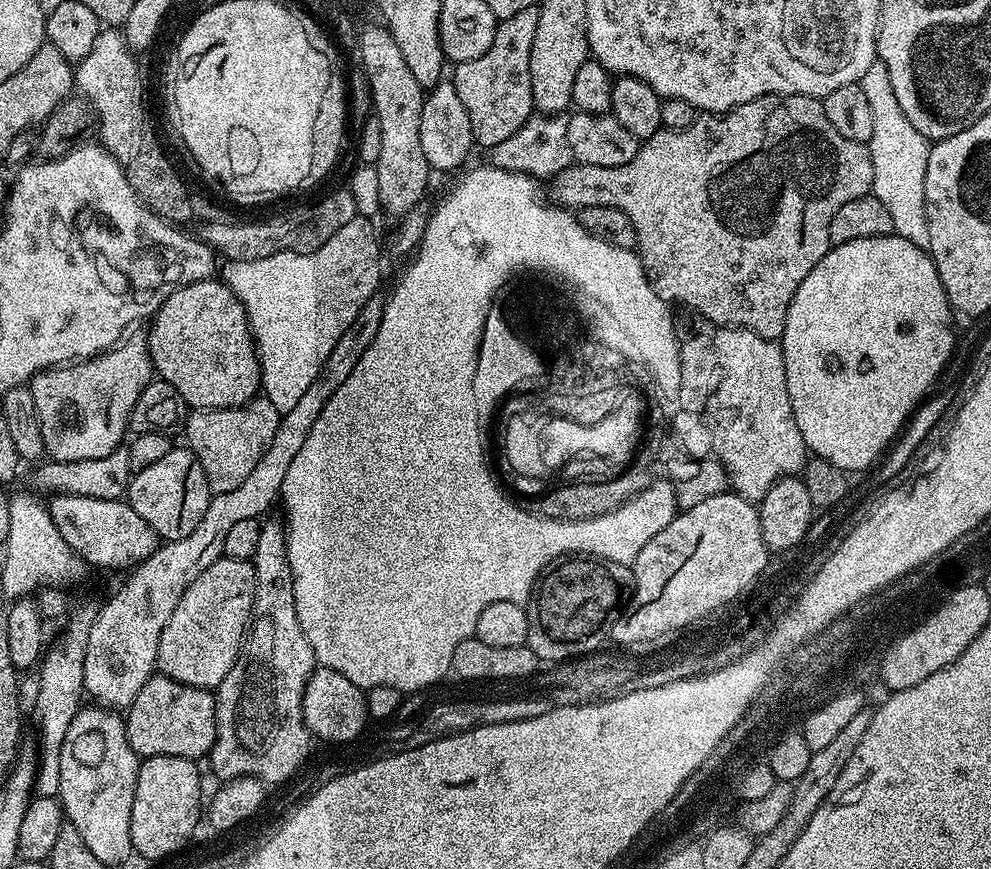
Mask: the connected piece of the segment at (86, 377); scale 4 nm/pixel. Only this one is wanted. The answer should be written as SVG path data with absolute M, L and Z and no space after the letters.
M125 339L116 345L115 348L108 349L107 352L100 353L99 356L93 356L91 360L82 360L79 362L69 362L63 366L49 368L46 372L40 372L32 377L30 387L34 394L34 406L36 407L36 420L40 424L40 437L44 443L44 451L52 460L85 460L86 458L106 458L114 449L121 447L124 432L129 431L128 419L134 410L134 402L138 402L138 394L147 384L151 384L154 379L154 365L152 359L148 356L148 345L143 339L131 340Z

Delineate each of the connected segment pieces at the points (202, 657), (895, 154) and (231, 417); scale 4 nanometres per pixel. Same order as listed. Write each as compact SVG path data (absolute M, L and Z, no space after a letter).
M221 556L214 566L206 566L206 570L186 586L186 594L178 598L178 606L174 606L174 614L170 614L170 622L166 622L166 630L160 635L157 669L186 686L219 688L238 658L253 606L252 561Z
M879 58L859 80L874 113L874 134L870 138L868 153L874 162L874 182L871 195L886 206L894 221L894 233L914 242L914 246L927 250L930 246L930 226L926 222L926 166L930 141L914 128L910 118L902 112L894 86L890 84L890 70Z
M253 398L246 404L237 404L234 408L202 408L189 411L188 419L184 421L182 435L188 439L185 440L187 447L192 449L206 474L209 493L219 494L238 490L238 485L248 477L250 470L258 466L262 454L266 454L270 442L274 442L274 434L278 430L281 415L278 410L274 410L274 402L263 398Z

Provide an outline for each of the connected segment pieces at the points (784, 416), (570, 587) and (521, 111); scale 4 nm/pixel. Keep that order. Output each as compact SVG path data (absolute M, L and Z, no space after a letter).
M713 327L692 341L681 343L682 389L712 409L716 424L716 446L719 449L720 465L728 471L731 491L745 500L759 502L783 476L803 473L806 463L804 439L794 422L790 406L790 394L786 390L786 366L784 352L779 343L762 338L756 332L745 328Z
M568 558L563 562L557 563L539 581L534 595L526 604L528 613L528 639L526 646L536 655L537 661L552 660L548 662L563 662L577 656L595 653L603 645L600 643L603 642L604 636L606 640L609 635L612 621L616 619L618 609L622 604L622 599L620 600L620 584L612 577L611 571L613 572L613 569L607 563L601 562L596 558Z
M539 7L518 10L510 18L496 25L494 42L490 50L478 58L459 61L450 83L458 90L466 114L470 114L472 138L484 150L497 146L534 115L530 90L530 50L534 46L534 34L538 34Z

